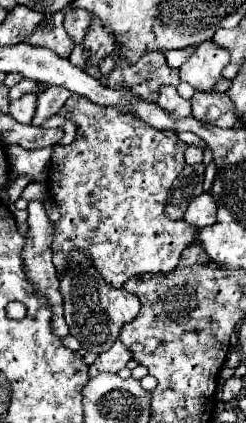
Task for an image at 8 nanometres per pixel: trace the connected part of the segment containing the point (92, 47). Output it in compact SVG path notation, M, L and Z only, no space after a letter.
M93 17L91 27L89 27L89 33L85 35L83 47L89 53L89 59L87 61L91 65L99 65L109 53L113 53L117 49L113 37L109 37L109 33L105 33L105 27L101 25L101 19L99 17Z

